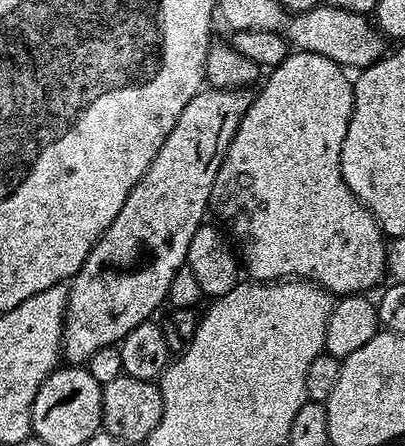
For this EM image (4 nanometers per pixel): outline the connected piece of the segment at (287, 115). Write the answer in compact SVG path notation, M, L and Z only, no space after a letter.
M299 51L289 52L288 58L271 70L267 76L263 78L263 81L265 80L264 86L262 86L263 81L259 86L259 89L261 88L260 94L257 92L253 96L250 107L242 115L242 123L238 123L238 131L218 167L218 175L214 179L214 187L212 188L211 212L213 214L216 212L217 219L221 221L219 224L230 234L231 240L238 250L239 260L251 280L299 279L310 281L313 285L318 285L333 295L360 295L365 291L372 291L368 289L374 288L380 280L385 280L386 277L386 234L369 209L349 191L340 166L342 143L346 139L346 131L350 127L350 119L352 118L353 82L344 66L326 59L326 55L314 55Z

